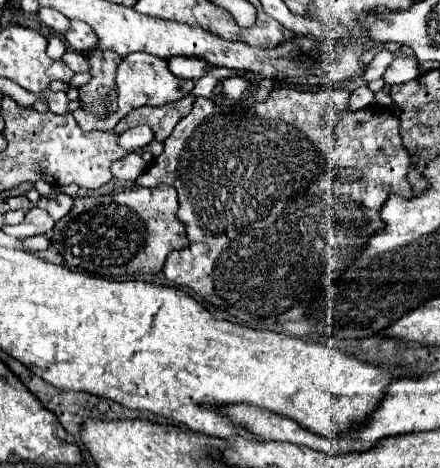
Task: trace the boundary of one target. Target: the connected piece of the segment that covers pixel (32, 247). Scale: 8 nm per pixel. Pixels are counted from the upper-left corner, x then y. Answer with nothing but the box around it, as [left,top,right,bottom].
[23,236,49,252]

